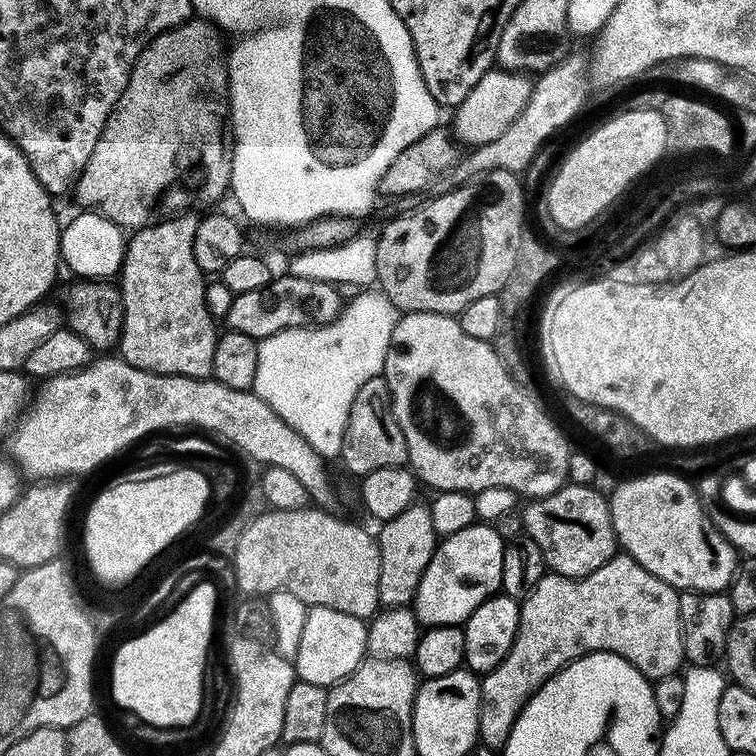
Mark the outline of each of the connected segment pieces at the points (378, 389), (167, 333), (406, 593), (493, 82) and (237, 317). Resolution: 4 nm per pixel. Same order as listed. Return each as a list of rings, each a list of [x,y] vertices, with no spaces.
[[[383,375],[370,378],[355,395],[339,459],[344,460],[345,470],[353,472],[356,478],[370,474],[370,470],[382,470],[382,466],[408,464],[406,438],[402,438],[402,430],[392,413],[392,396],[388,393],[388,383]]]
[[[195,211],[173,214],[161,218],[145,228],[137,228],[127,237],[124,262],[118,273],[120,301],[124,307],[119,321],[120,342],[118,355],[138,370],[153,372],[159,376],[185,376],[207,380],[212,376],[214,346],[218,335],[217,321],[206,304],[206,273],[194,258],[194,238],[201,222]]]
[[[413,502],[398,518],[385,520],[379,525],[380,532],[375,533],[380,555],[380,573],[378,574],[378,598],[384,608],[406,608],[411,605],[418,590],[418,582],[422,582],[422,574],[426,574],[426,566],[430,566],[430,558],[434,558],[438,537],[434,530],[434,518],[430,518],[428,504]]]
[[[493,70],[485,74],[466,94],[466,98],[455,110],[456,116],[450,123],[451,131],[461,145],[475,146],[494,142],[494,138],[499,138],[508,129],[510,122],[522,114],[522,110],[527,104],[528,97],[533,89],[533,81],[522,72],[506,72],[503,70]]]
[[[279,275],[262,290],[235,296],[224,322],[231,331],[254,337],[258,342],[286,329],[323,326],[340,315],[344,298],[338,291],[330,282]]]

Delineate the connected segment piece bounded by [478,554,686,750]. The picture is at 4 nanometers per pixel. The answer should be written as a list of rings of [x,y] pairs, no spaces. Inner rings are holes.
[[[627,554],[613,556],[610,562],[606,562],[606,566],[598,566],[594,574],[580,580],[548,572],[520,604],[520,621],[509,652],[498,666],[483,673],[480,680],[479,743],[485,748],[503,749],[504,743],[510,738],[515,716],[528,704],[530,697],[549,678],[557,676],[567,664],[573,664],[578,658],[588,656],[591,652],[618,654],[618,658],[626,658],[630,666],[637,668],[652,682],[677,675],[686,664],[681,638],[680,592],[643,569]]]

